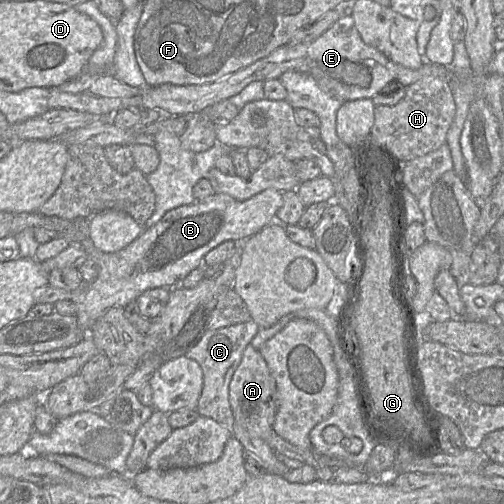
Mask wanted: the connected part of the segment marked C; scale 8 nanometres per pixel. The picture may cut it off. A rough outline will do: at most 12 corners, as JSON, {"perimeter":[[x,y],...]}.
{"perimeter":[[260,327],[208,330],[184,355],[203,373],[196,411],[230,432],[229,384]]}

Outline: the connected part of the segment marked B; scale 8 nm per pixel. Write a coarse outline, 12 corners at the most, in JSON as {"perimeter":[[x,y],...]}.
{"perimeter":[[283,192],[215,193],[168,211],[73,291],[35,304],[70,300],[87,336],[108,309],[178,287],[225,241],[270,225]]}

